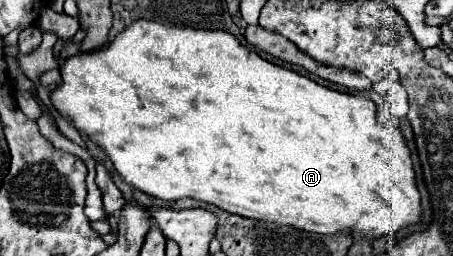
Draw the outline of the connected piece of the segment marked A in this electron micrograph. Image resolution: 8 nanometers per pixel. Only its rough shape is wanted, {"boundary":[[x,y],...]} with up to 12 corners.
{"boundary":[[138,19],[52,109],[130,187],[420,219],[400,129],[228,31]]}

